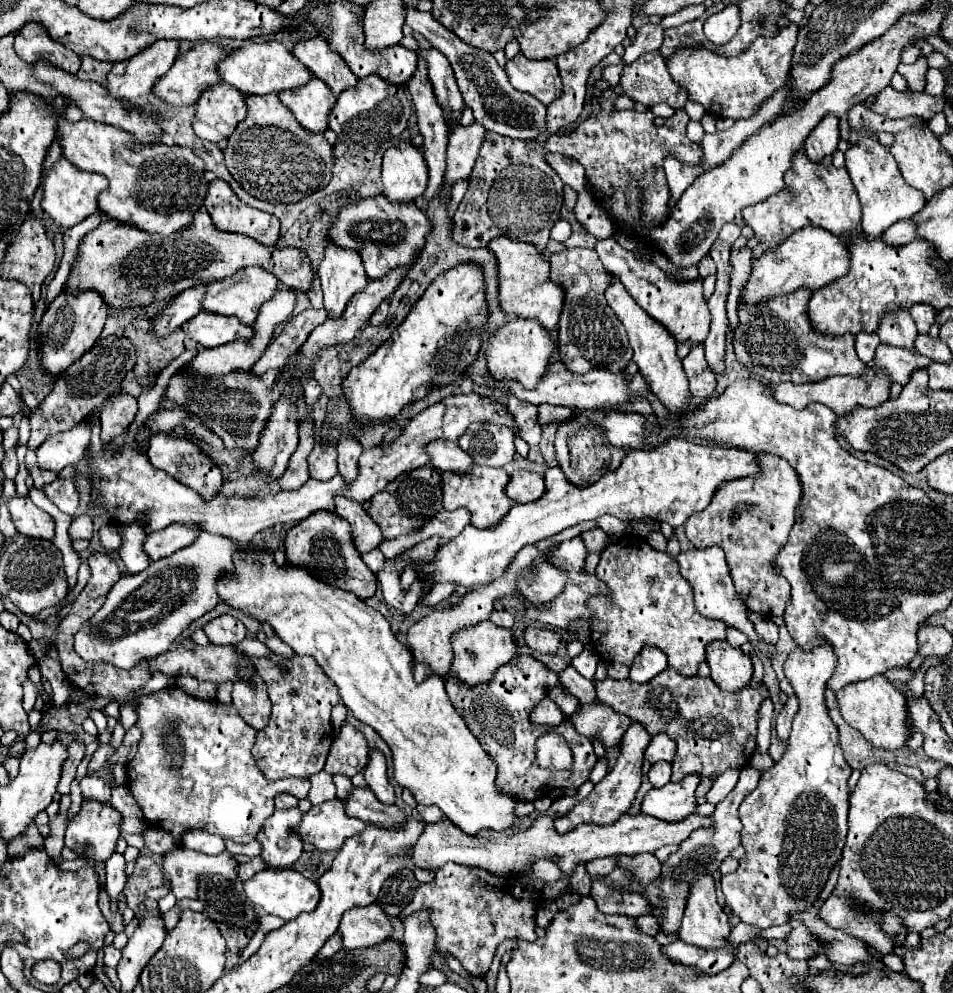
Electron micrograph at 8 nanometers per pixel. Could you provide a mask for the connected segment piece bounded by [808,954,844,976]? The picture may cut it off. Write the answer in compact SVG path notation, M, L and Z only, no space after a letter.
M818 954L815 957L811 958L808 961L808 965L811 969L816 969L819 971L816 972L823 972L825 970L833 970L835 971L836 974L839 974L839 976L842 976L844 973L836 970L832 967L832 963L831 961L829 961L829 959L824 955L824 954Z

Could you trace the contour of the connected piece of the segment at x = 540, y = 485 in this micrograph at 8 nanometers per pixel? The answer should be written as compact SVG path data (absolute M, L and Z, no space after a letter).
M515 470L509 476L509 482L505 486L505 494L519 504L537 500L537 496L541 496L543 490L545 490L543 476L539 476L535 472L527 472L527 470Z

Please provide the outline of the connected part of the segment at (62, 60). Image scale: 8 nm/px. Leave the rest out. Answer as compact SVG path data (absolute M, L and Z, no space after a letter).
M31 22L25 24L17 36L15 36L15 54L25 60L27 64L35 64L39 60L45 60L69 74L75 74L81 66L81 58L73 54L69 48L65 48L59 42L53 42L45 28Z

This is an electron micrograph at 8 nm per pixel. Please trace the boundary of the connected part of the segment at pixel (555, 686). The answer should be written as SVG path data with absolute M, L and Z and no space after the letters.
M515 656L511 662L501 666L495 676L477 686L467 686L459 678L445 676L445 690L459 712L459 716L465 720L467 728L473 732L473 736L479 740L483 750L491 756L491 760L497 766L497 778L495 786L497 792L513 796L515 800L537 800L543 794L549 794L551 788L579 788L587 782L591 768L597 762L597 756L593 752L593 744L587 736L577 734L571 722L565 722L557 726L557 734L561 734L567 744L579 744L579 764L571 766L569 770L545 770L537 764L537 750L535 740L547 732L551 732L549 726L535 726L529 720L531 710L543 700L551 698L563 712L567 712L567 718L579 710L579 702L575 696L567 694L557 678L555 672L551 672L545 664L535 660L533 656Z

